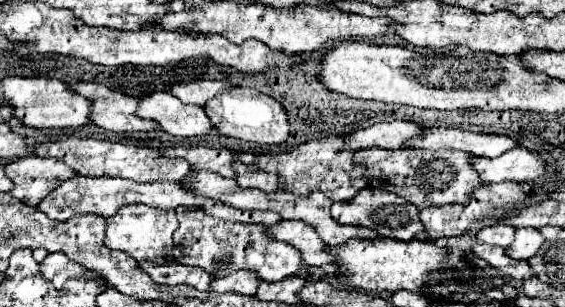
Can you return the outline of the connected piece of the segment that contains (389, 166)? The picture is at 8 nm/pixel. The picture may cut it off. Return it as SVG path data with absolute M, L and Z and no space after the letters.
M365 149L365 151L357 151L355 153L355 161L367 167L367 177L371 179L373 187L391 191L395 195L401 195L403 199L407 199L409 203L417 205L419 209L429 207L429 205L445 205L445 203L469 203L473 191L477 187L481 187L481 177L477 175L477 171L473 171L473 163L469 163L469 159L475 159L469 153L461 153L461 151L425 151L425 149Z

